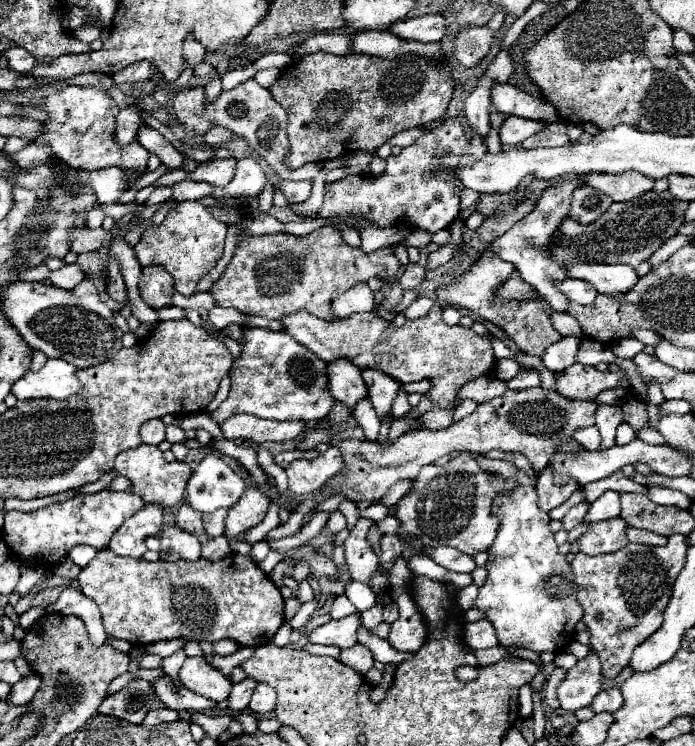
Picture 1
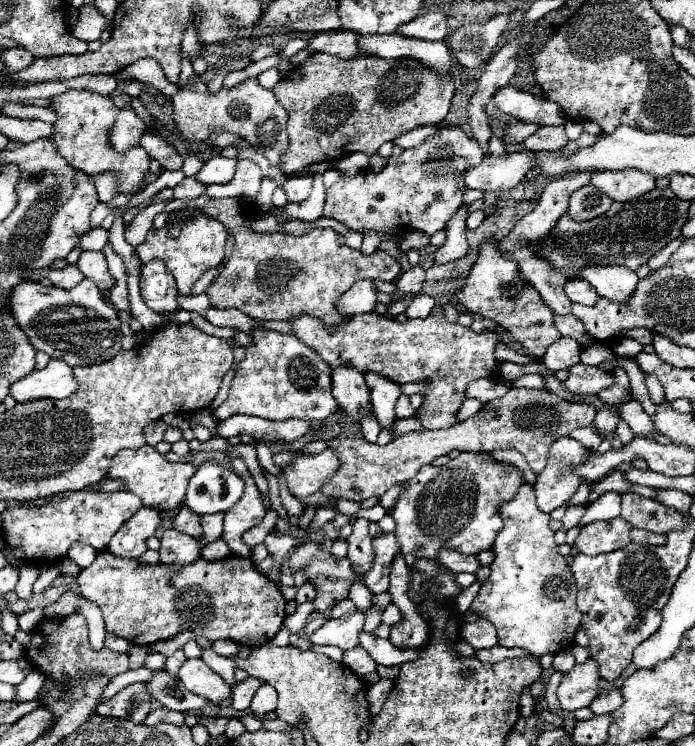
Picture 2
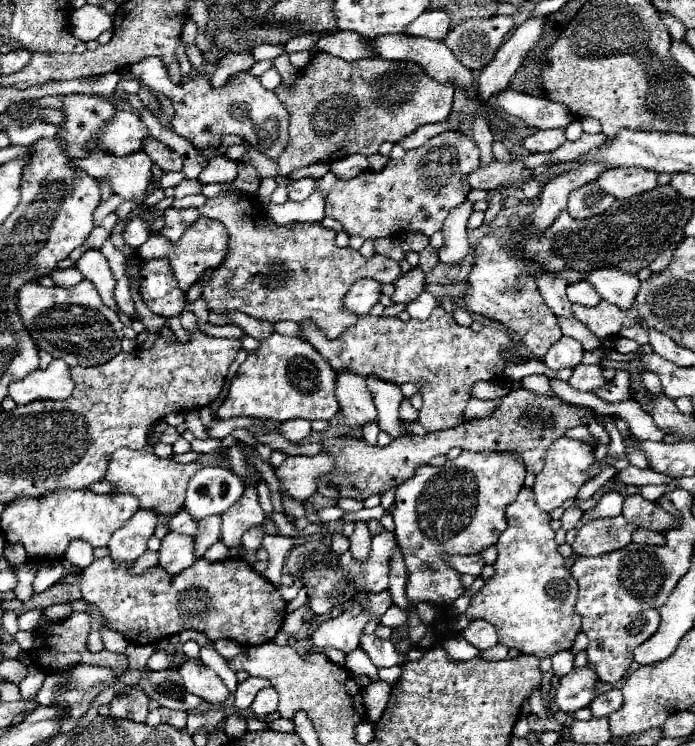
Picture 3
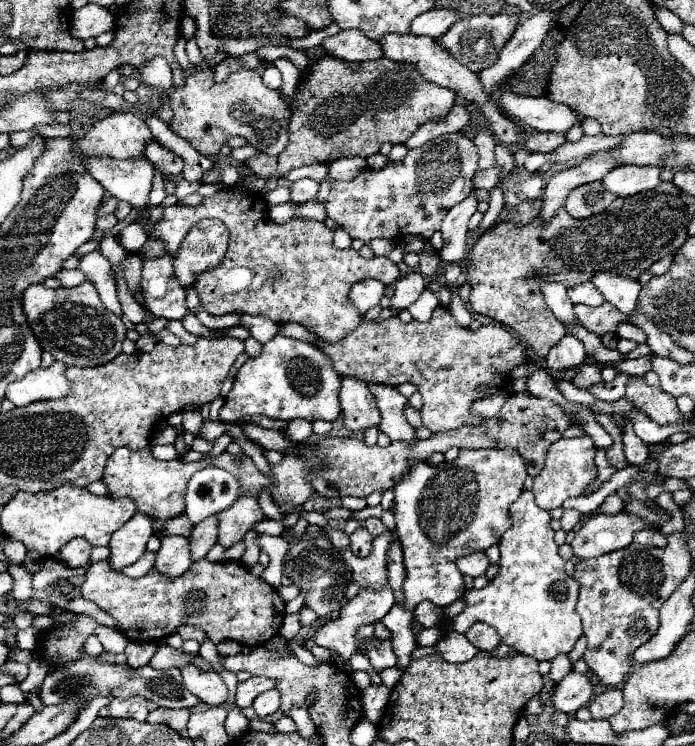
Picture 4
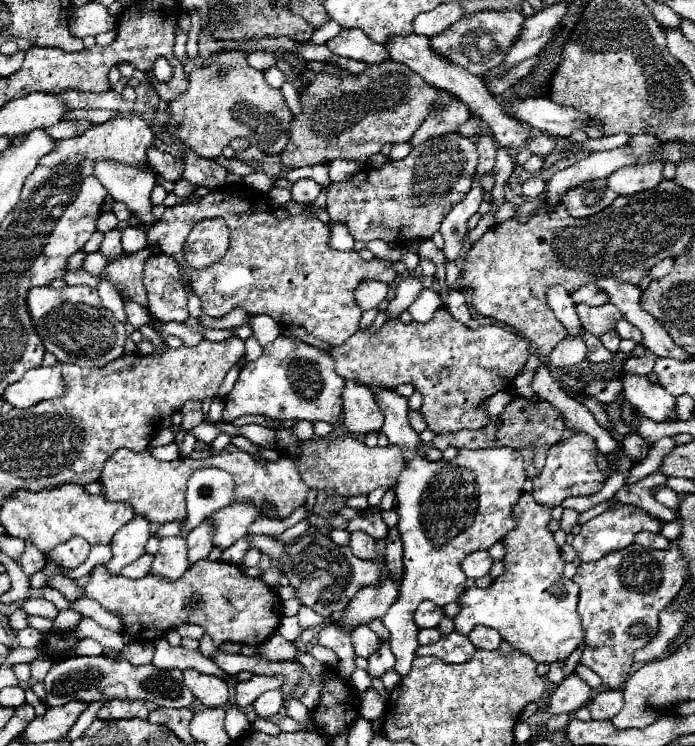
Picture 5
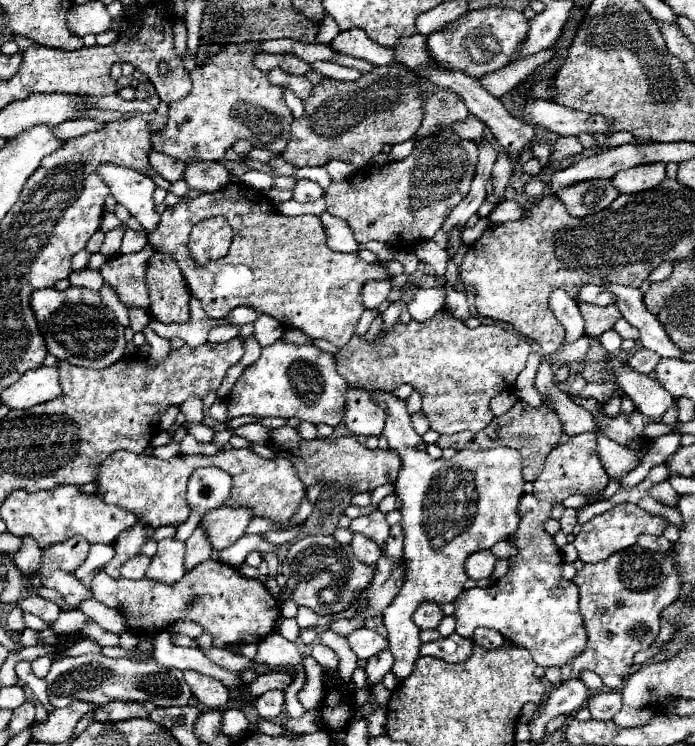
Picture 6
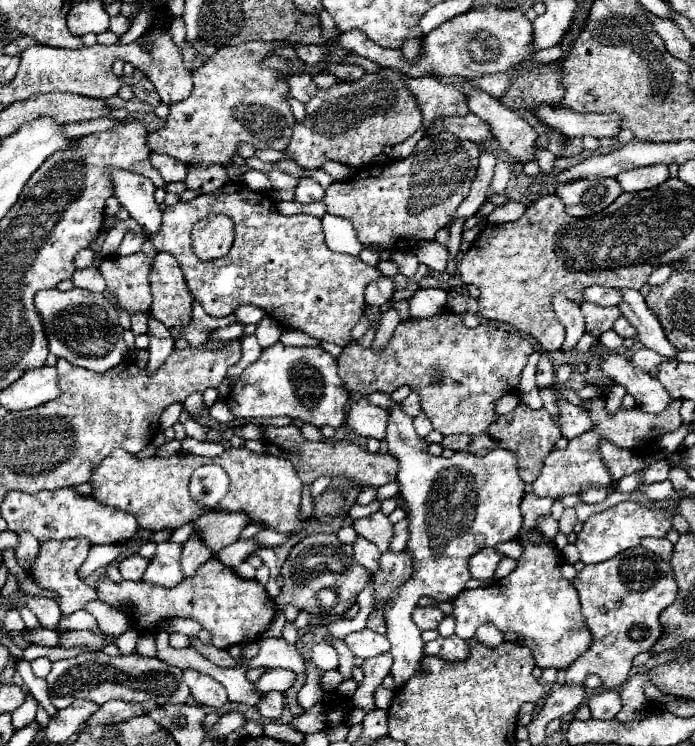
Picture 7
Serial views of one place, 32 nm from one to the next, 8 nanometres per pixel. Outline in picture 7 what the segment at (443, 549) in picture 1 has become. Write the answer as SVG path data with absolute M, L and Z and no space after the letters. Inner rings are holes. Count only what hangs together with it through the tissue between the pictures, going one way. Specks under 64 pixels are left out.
M484 548L482 552L478 552L470 560L472 578L492 580L492 576L494 576L494 572L496 572L496 568L498 568L502 558L504 558L504 554L500 554L496 548Z

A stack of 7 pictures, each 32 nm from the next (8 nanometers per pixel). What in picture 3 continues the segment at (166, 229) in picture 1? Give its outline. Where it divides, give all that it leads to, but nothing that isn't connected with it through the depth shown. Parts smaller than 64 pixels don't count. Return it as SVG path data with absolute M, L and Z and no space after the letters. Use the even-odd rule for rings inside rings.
M200 220L196 224L192 224L192 228L188 228L188 232L184 232L184 236L180 238L180 244L172 246L168 244L168 240L164 240L160 234L152 234L140 248L138 248L138 256L142 256L142 260L152 260L152 258L168 258L172 272L178 280L178 286L188 292L188 288L206 272L212 270L216 266L222 264L224 256L226 256L226 248L228 248L228 230L224 228L222 222L218 220Z

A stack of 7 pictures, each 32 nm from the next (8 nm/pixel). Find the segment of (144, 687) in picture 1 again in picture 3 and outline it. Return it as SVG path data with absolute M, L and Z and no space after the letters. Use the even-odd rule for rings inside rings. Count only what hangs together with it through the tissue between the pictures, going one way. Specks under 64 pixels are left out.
M132 690L128 696L116 696L110 704L100 706L98 714L144 722L148 716L148 702L150 702L150 698L146 698L140 690Z

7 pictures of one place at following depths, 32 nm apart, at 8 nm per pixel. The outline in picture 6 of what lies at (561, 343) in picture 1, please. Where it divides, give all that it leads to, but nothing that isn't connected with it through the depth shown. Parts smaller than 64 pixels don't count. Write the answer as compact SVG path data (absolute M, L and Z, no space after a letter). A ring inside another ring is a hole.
M584 334L580 340L576 340L576 344L562 344L558 350L556 350L556 360L560 364L572 364L576 360L584 360L586 358L586 350L588 350L588 344L590 344L590 338Z

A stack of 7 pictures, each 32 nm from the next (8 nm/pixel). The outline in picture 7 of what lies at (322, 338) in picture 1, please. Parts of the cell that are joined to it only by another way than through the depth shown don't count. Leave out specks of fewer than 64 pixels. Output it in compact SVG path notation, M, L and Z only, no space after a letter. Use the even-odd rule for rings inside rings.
M438 312L432 318L424 318L424 320L410 318L406 322L400 322L388 348L382 354L372 352L372 348L362 350L356 342L350 342L338 360L338 374L342 378L344 390L354 400L372 392L390 394L400 386L410 386L416 394L420 394L422 412L432 420L434 430L438 430L444 436L482 434L490 426L496 402L504 394L514 394L518 390L520 374L532 352L534 352L534 344L518 332L506 332L502 328L484 326L484 324L470 330L462 324L462 320L456 314Z

